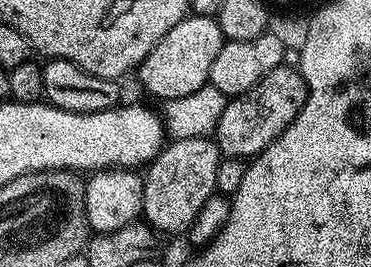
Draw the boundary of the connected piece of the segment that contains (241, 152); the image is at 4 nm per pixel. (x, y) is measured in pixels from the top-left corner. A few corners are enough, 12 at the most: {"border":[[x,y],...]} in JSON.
{"border":[[281,67],[227,99],[226,158],[253,158],[300,114],[306,79]]}

